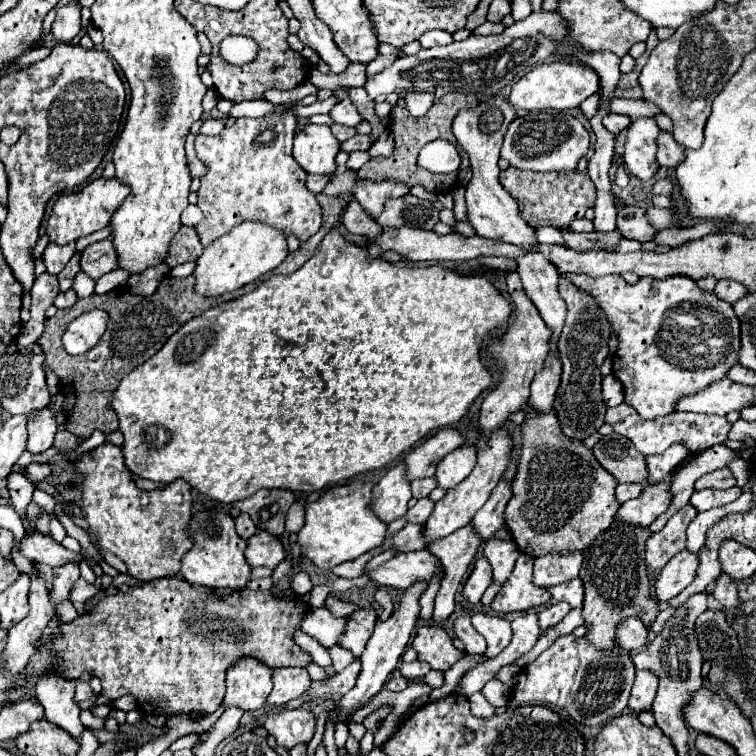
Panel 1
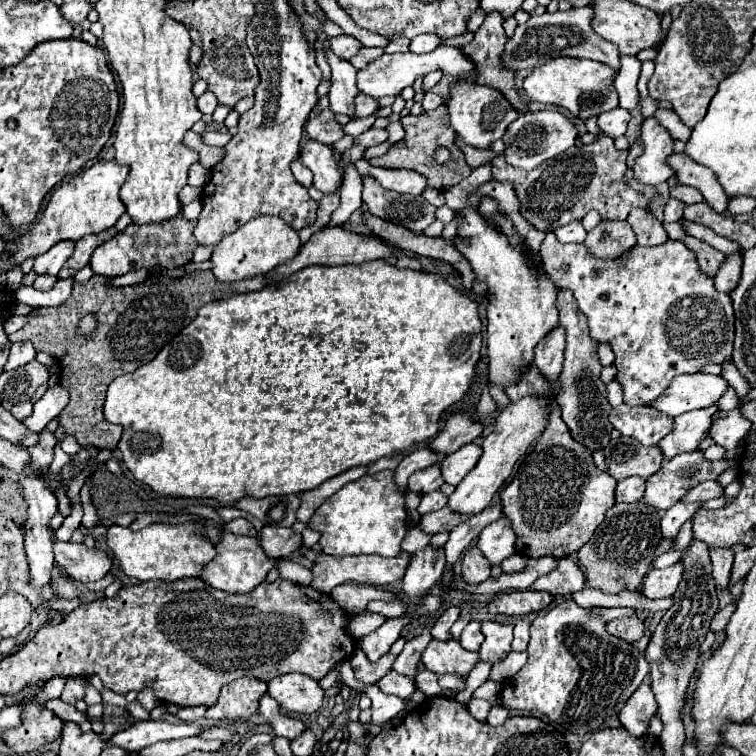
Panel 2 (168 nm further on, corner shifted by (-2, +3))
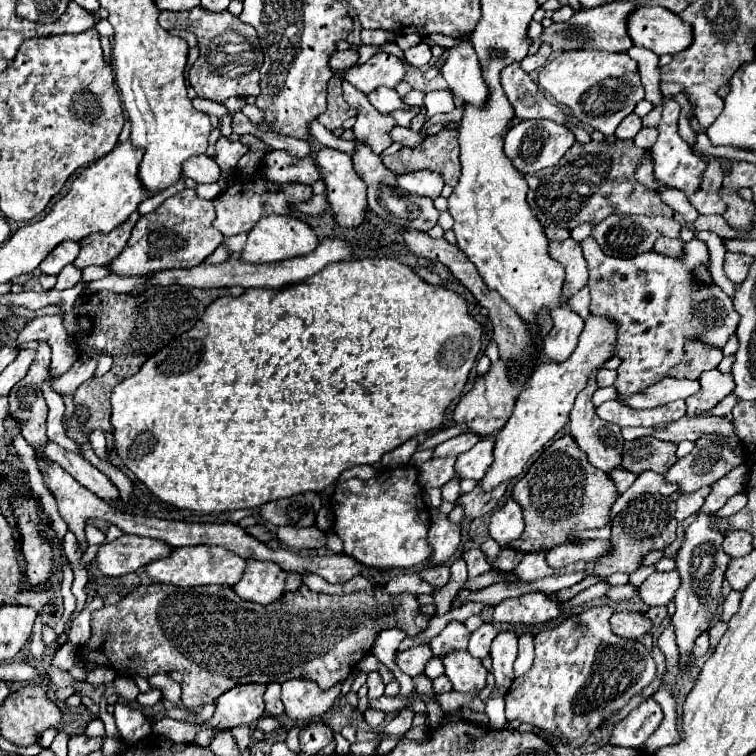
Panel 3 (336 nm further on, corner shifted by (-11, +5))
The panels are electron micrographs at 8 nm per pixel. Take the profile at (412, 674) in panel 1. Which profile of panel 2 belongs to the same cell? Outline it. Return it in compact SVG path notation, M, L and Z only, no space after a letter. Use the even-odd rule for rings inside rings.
M429 669L417 671L417 675L415 675L415 685L417 685L417 689L423 691L427 697L433 697L433 695L439 695L439 693L441 693L441 687L437 685L437 675L431 673Z

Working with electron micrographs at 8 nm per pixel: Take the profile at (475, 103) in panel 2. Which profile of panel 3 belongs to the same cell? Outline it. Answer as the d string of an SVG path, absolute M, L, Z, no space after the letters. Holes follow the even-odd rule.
M458 35L460 43L450 47L448 59L442 65L442 77L456 95L470 105L484 105L488 87L482 79L480 63L468 35Z

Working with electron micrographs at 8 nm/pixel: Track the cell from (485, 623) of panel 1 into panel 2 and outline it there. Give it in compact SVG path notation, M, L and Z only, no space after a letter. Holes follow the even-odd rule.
M483 621L481 631L485 635L485 641L483 641L481 649L479 649L479 661L487 661L487 663L503 661L511 651L513 625Z

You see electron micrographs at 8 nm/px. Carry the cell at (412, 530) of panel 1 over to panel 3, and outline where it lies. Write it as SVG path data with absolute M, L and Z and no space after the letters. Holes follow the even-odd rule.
M502 483L494 491L484 491L480 485L476 485L470 493L464 493L458 499L458 503L464 507L464 515L470 517L470 519L476 519L476 517L490 513L498 505L498 499L504 495L506 485L508 483Z

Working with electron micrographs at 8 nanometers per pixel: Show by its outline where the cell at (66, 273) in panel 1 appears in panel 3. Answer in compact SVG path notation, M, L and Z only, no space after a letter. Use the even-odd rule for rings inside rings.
M134 211L130 219L124 221L120 227L116 227L114 231L84 237L80 241L80 255L76 257L74 265L78 269L84 269L88 265L110 265L112 259L116 259L120 251L126 247L130 239L130 231L134 229L138 219L140 219L140 213Z

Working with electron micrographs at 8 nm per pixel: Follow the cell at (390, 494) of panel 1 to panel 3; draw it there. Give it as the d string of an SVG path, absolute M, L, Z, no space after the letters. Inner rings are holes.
M468 433L468 435L458 435L454 439L448 439L444 443L440 443L434 449L434 457L446 457L446 455L460 455L464 451L468 451L472 445L476 445L480 441L478 435Z

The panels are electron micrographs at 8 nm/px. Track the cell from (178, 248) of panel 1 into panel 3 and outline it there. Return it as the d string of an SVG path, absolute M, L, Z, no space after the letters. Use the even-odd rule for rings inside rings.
M184 189L182 193L166 199L156 211L140 217L140 221L132 229L128 245L118 255L118 259L110 263L112 273L144 277L162 269L200 265L224 241L224 235L220 235L220 231L212 227L214 217L216 211L212 201L200 199L194 189Z

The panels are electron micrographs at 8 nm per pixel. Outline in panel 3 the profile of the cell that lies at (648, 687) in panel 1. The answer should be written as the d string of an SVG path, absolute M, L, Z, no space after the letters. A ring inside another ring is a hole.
M648 697L626 719L614 725L608 743L614 747L640 747L660 723L662 709L652 697Z

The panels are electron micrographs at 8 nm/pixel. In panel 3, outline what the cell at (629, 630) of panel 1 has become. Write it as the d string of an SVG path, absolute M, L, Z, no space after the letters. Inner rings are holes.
M618 611L612 615L610 619L612 631L620 637L626 639L638 639L644 633L648 633L648 629L652 627L650 619L642 613L634 613L634 611Z

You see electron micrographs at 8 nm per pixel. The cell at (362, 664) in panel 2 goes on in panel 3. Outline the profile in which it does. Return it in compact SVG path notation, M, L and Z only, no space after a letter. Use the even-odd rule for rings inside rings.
M428 645L410 647L396 655L396 665L410 677L418 677L424 673L426 663L432 659L432 649Z

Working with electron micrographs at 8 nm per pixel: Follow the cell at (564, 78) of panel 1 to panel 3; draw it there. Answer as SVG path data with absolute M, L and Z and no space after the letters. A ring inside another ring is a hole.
M574 49L568 53L564 51L560 57L544 65L538 85L558 103L568 105L580 123L592 125L604 135L614 135L620 121L634 111L640 99L644 99L644 87L636 71L638 65L628 53Z

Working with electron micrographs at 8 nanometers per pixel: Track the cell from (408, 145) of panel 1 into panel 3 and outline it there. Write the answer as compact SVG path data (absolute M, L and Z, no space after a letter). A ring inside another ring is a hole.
M442 129L434 137L426 137L426 141L414 149L400 149L398 153L382 159L388 169L394 173L412 173L430 169L444 177L444 183L454 187L460 177L460 161L458 161L458 131Z

